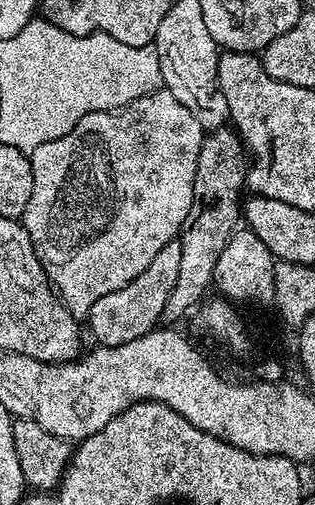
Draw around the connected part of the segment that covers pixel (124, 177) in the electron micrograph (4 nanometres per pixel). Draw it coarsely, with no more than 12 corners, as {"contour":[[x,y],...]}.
{"contour":[[168,90],[28,153],[77,321],[180,237],[206,129]]}

